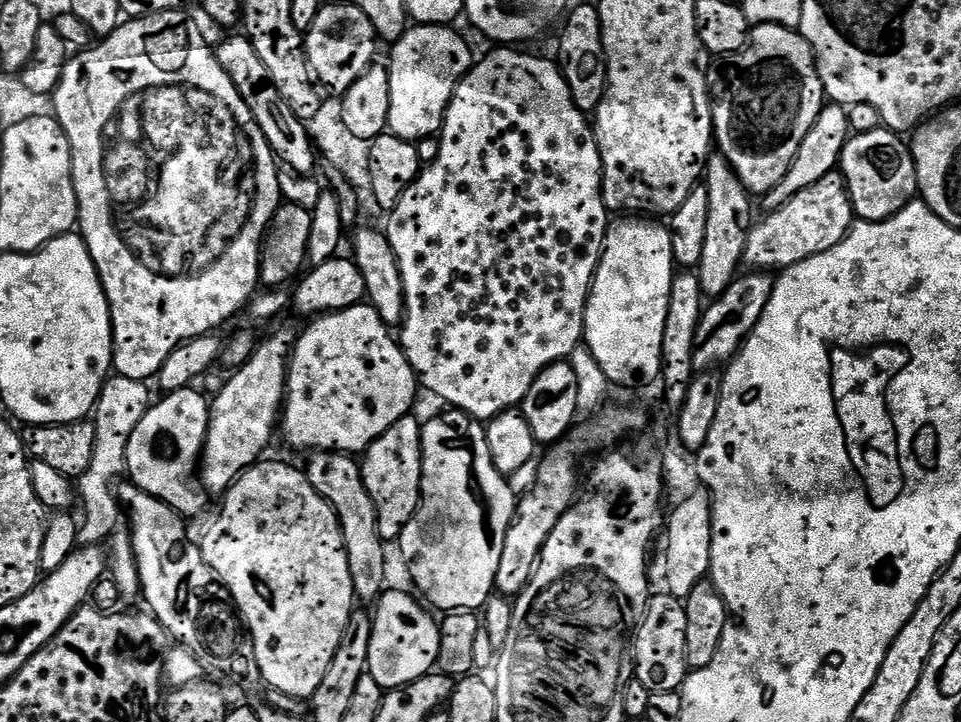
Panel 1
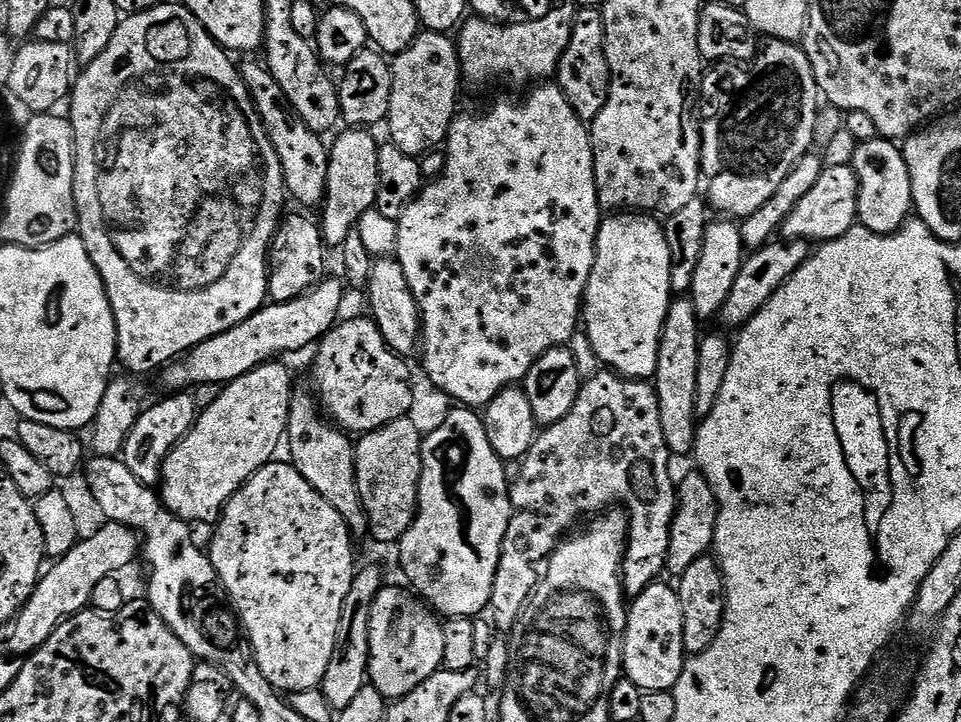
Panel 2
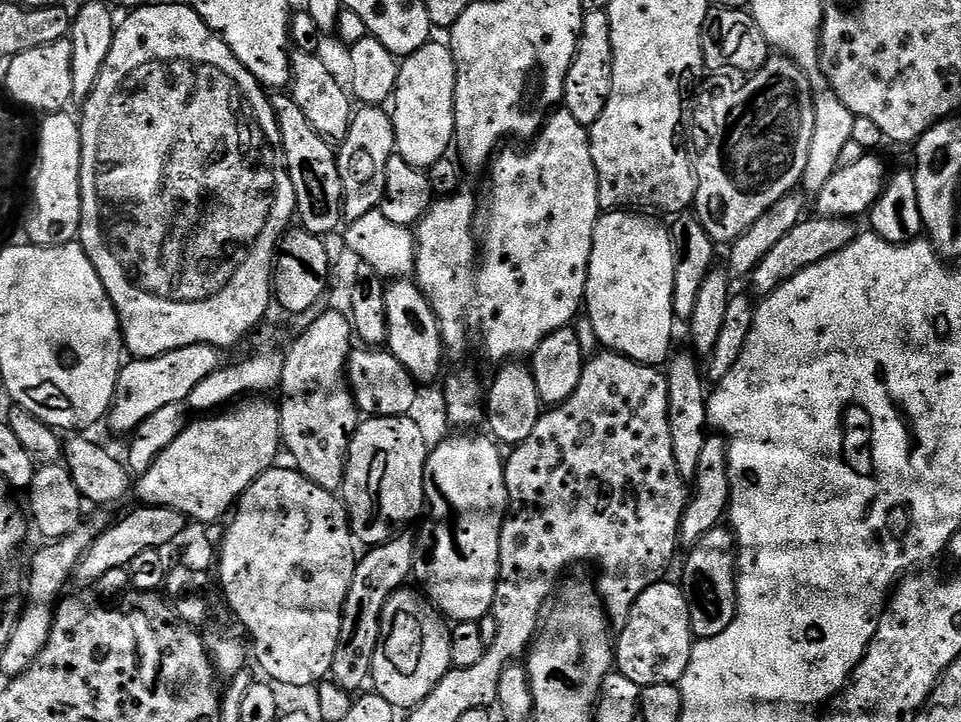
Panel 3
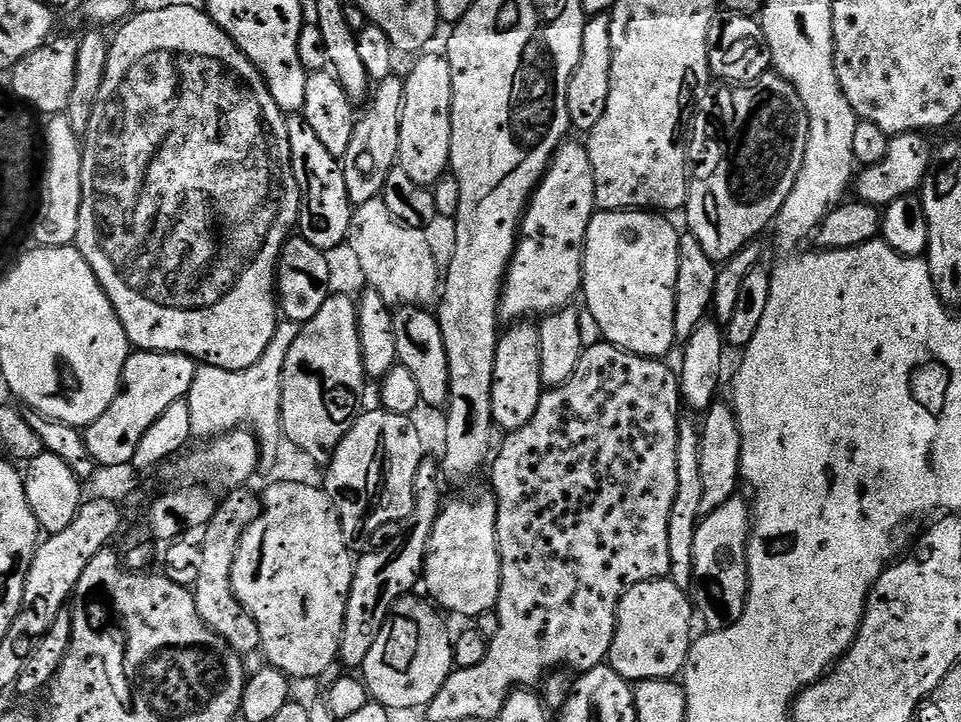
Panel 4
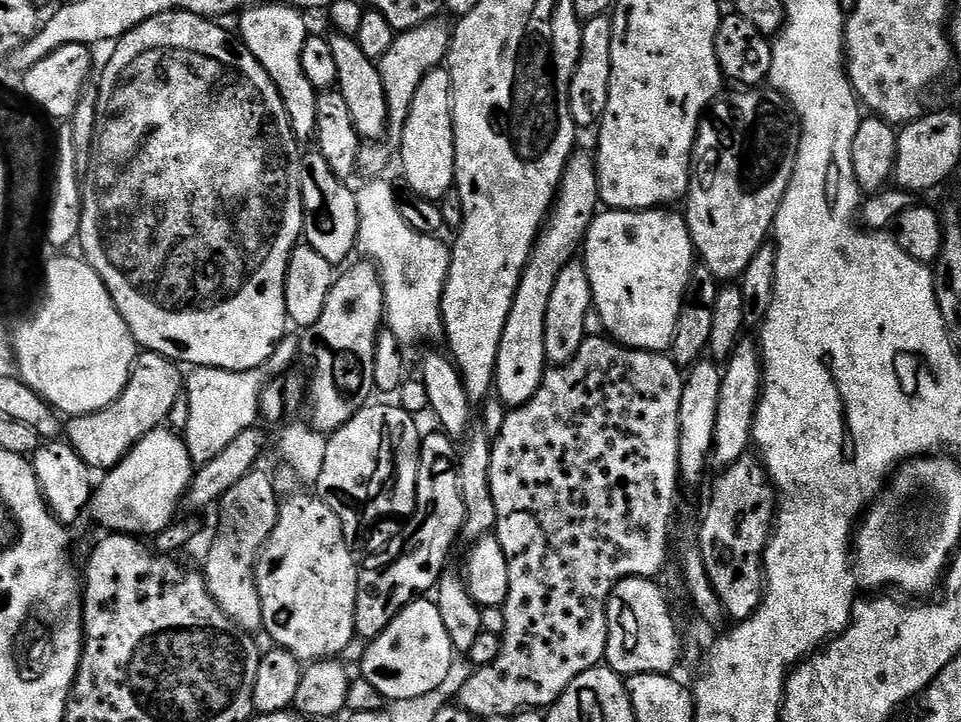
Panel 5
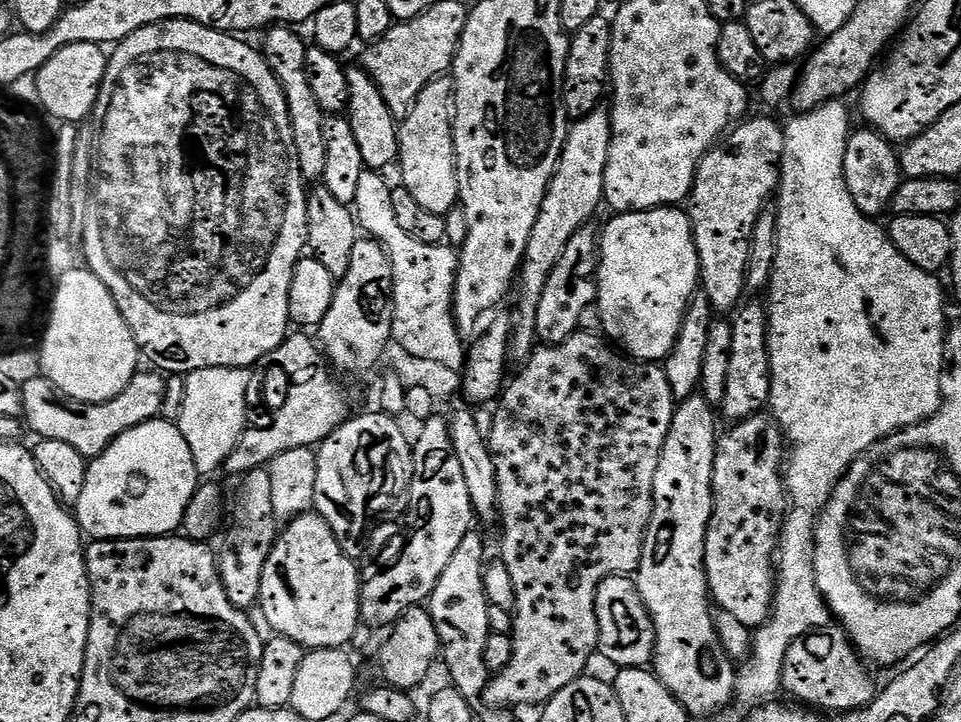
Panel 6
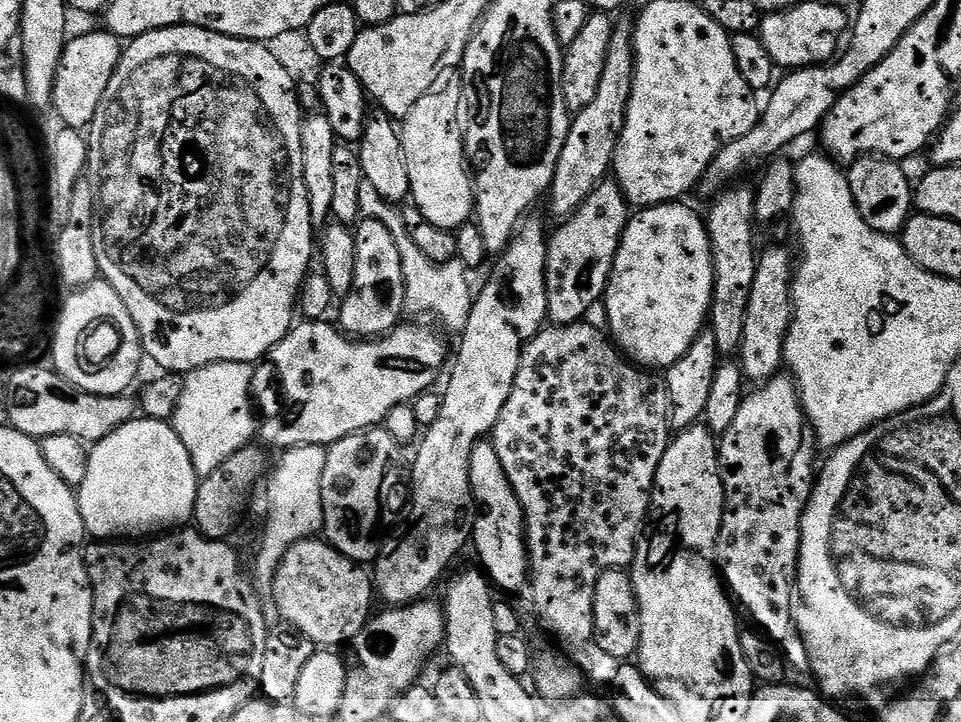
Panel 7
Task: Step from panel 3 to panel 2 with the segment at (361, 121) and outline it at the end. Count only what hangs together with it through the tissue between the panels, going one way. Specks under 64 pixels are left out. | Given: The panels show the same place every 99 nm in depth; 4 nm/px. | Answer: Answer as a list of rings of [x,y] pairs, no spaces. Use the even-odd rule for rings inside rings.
[[[352,126],[330,144],[328,157],[328,195],[322,205],[324,220],[319,221],[323,241],[329,249],[343,249],[346,238],[357,231],[357,224],[367,211],[375,209],[378,194],[378,154],[380,144],[371,136],[371,131],[360,126]]]

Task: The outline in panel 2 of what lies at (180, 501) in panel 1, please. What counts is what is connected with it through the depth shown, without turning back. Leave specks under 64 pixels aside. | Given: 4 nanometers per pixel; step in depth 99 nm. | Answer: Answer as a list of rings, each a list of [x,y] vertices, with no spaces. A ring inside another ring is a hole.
[[[168,394],[165,400],[152,404],[143,409],[134,422],[130,434],[124,443],[122,459],[124,465],[143,484],[156,486],[160,483],[160,473],[164,470],[164,459],[170,454],[170,450],[186,433],[192,429],[192,424],[198,415],[198,405],[195,395],[192,394]]]

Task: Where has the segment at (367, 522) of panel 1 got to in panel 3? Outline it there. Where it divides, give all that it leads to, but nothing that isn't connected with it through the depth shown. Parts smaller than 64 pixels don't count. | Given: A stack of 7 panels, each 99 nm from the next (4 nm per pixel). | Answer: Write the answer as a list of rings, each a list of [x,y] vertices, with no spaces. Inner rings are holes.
[[[321,311],[316,317],[314,326],[303,329],[299,333],[300,336],[293,342],[284,352],[284,369],[282,370],[282,378],[278,389],[279,395],[284,395],[281,400],[278,400],[280,409],[280,438],[286,452],[292,455],[291,463],[300,471],[303,476],[310,478],[310,482],[314,482],[314,486],[322,486],[322,490],[327,492],[339,493],[344,486],[344,467],[348,461],[348,444],[352,440],[352,435],[356,433],[357,424],[361,423],[362,413],[356,406],[356,398],[352,394],[352,389],[349,387],[349,376],[347,374],[347,366],[349,356],[354,349],[354,333],[352,331],[351,319],[343,311],[340,312],[323,312]]]

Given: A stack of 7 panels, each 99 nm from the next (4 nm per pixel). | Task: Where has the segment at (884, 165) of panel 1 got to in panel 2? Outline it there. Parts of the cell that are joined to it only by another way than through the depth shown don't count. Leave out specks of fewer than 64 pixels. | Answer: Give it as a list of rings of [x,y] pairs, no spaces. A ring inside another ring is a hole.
[[[877,138],[857,143],[855,147],[856,153],[850,157],[850,163],[860,182],[856,211],[859,223],[880,236],[891,237],[908,223],[914,212],[910,170],[901,145],[887,138]]]

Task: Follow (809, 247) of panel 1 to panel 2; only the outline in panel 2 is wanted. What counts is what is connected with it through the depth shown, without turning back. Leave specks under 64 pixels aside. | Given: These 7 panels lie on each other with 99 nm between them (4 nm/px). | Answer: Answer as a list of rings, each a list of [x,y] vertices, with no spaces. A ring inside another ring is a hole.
[[[851,163],[831,164],[825,167],[824,172],[814,182],[814,190],[798,202],[794,208],[794,214],[786,218],[782,229],[782,236],[785,240],[836,240],[839,236],[844,236],[852,227],[857,227],[858,217],[858,196],[860,194],[860,182],[856,177],[856,171]]]

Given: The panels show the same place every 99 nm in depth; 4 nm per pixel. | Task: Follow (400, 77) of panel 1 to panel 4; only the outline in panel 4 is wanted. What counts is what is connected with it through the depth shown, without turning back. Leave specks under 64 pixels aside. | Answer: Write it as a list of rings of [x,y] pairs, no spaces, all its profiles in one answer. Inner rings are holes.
[[[424,54],[404,81],[404,105],[400,119],[398,166],[414,182],[433,186],[449,171],[450,130],[452,129],[452,79],[450,66],[443,55]]]

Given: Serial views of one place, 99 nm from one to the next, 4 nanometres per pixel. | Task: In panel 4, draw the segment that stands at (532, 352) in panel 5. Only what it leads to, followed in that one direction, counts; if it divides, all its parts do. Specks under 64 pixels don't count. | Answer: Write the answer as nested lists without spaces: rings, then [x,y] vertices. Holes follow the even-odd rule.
[[[516,322],[512,328],[503,333],[496,347],[494,358],[494,394],[492,419],[497,429],[504,428],[505,433],[518,430],[534,418],[534,410],[538,410],[541,394],[546,390],[542,382],[542,346],[540,330],[532,322]]]

